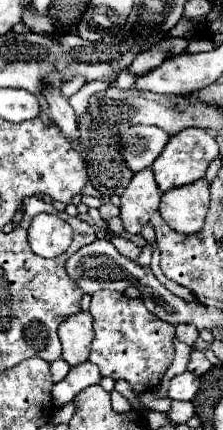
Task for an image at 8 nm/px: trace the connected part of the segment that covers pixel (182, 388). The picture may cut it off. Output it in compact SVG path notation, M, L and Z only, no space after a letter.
M183 372L171 378L169 382L169 400L193 400L199 390L199 376L193 372Z

